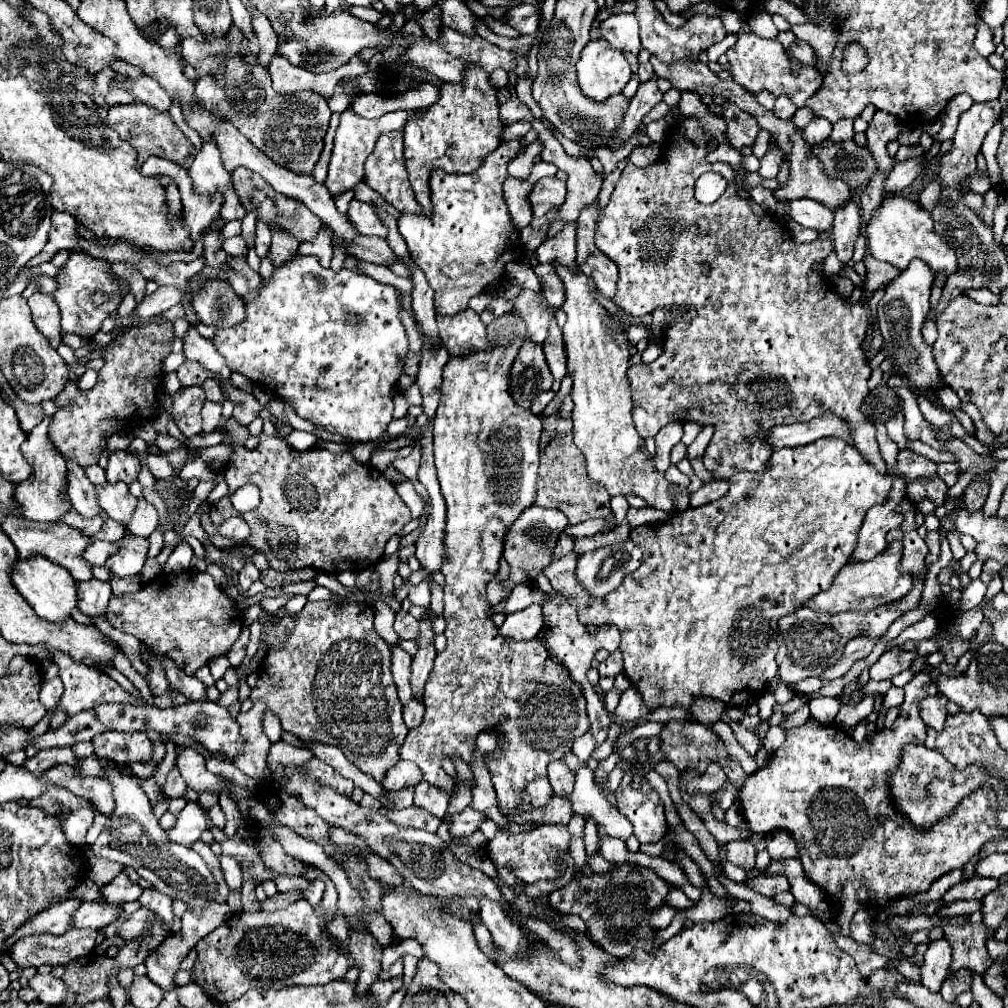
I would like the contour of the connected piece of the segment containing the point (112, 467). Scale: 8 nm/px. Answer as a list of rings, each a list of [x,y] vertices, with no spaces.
[[[112,451],[110,459],[108,459],[108,467],[106,467],[106,479],[110,483],[114,483],[114,481],[132,483],[138,479],[140,469],[142,469],[142,465],[134,453]]]

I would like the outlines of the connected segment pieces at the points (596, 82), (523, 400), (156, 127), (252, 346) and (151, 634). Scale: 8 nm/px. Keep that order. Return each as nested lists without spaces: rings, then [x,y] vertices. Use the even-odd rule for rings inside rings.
[[[606,39],[590,41],[582,51],[576,69],[582,93],[594,101],[606,101],[610,95],[622,93],[632,77],[626,57],[610,49]]]
[[[524,341],[510,369],[510,395],[516,405],[530,409],[534,397],[552,387],[552,373],[542,357],[542,347]]]
[[[142,101],[128,103],[128,105],[114,105],[112,109],[108,109],[108,125],[120,135],[122,141],[128,141],[136,149],[138,165],[142,165],[152,155],[182,165],[186,155],[194,153],[194,145],[174,125],[170,113],[168,111],[156,111],[156,109],[148,107],[148,105],[144,105]]]
[[[296,255],[290,263],[274,269],[272,279],[264,281],[260,295],[254,301],[246,303],[246,321],[242,321],[242,325],[236,325],[234,329],[218,329],[212,341],[232,371],[246,375],[250,381],[256,381],[264,389],[270,389],[270,393],[276,393],[280,399],[292,403],[296,413],[302,419],[308,419],[314,425],[324,427],[328,433],[338,433],[338,435],[346,437],[350,443],[378,441],[386,433],[388,423],[392,421],[394,403],[392,403],[390,391],[394,389],[398,377],[402,375],[402,357],[406,357],[406,349],[408,349],[408,337],[406,337],[406,331],[402,329],[402,321],[398,321],[398,301],[396,301],[396,289],[392,285],[378,283],[372,277],[360,275],[350,269],[342,269],[342,271],[324,269],[324,267],[320,267],[316,257]]]
[[[196,569],[178,575],[170,573],[170,577],[160,575],[140,591],[111,598],[106,619],[114,629],[130,633],[156,653],[172,657],[186,675],[194,675],[198,667],[226,655],[240,635],[240,613],[234,599],[214,583],[212,575]]]

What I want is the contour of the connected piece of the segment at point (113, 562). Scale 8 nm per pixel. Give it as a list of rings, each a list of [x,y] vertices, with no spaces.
[[[124,535],[122,539],[116,541],[116,547],[118,551],[106,559],[104,567],[110,569],[118,577],[138,575],[146,561],[148,539],[136,537],[136,535]]]

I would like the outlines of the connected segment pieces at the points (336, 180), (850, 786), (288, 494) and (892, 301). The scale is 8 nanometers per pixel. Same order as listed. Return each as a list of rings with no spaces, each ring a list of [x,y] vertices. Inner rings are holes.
[[[348,107],[340,115],[340,125],[338,125],[336,139],[334,139],[334,151],[332,151],[332,159],[330,159],[330,171],[328,171],[328,179],[326,179],[326,187],[330,189],[330,193],[338,195],[340,191],[346,191],[346,189],[352,189],[354,185],[358,185],[364,179],[364,161],[372,153],[374,141],[382,133],[404,129],[404,125],[410,119],[416,119],[420,115],[422,115],[420,109],[410,109],[410,111],[394,111],[394,113],[388,113],[388,115],[380,117],[380,119],[362,119],[360,115],[354,113],[352,107]]]
[[[926,671],[918,673],[904,687],[904,691],[906,691],[906,699],[900,705],[900,715],[894,721],[894,725],[890,729],[876,731],[870,737],[872,741],[870,743],[864,741],[862,747],[856,741],[852,741],[844,729],[836,725],[822,725],[812,717],[804,725],[788,729],[786,741],[772,755],[770,765],[764,765],[752,775],[748,775],[742,793],[738,797],[742,817],[748,821],[750,829],[764,835],[774,829],[786,829],[796,837],[800,861],[804,865],[806,875],[832,899],[838,911],[834,923],[842,927],[842,933],[836,935],[834,939],[840,949],[844,949],[850,957],[854,957],[862,979],[868,979],[874,973],[874,969],[884,969],[888,957],[874,953],[868,945],[858,945],[848,937],[850,921],[860,907],[886,905],[890,899],[928,891],[932,881],[936,881],[944,873],[962,869],[980,851],[982,843],[990,839],[1006,839],[1006,831],[998,829],[996,825],[998,801],[994,797],[994,791],[988,787],[980,787],[974,793],[970,793],[970,797],[962,799],[950,817],[938,821],[938,825],[934,825],[934,829],[928,831],[914,829],[904,817],[898,817],[898,813],[890,809],[890,793],[886,793],[886,781],[890,777],[890,769],[898,765],[898,757],[902,755],[902,745],[924,743],[926,725],[920,717],[920,701],[930,695],[938,695],[938,687],[930,679],[930,675],[926,675]]]
[[[230,417],[224,429],[230,435],[228,443],[234,445],[234,453],[226,465],[228,495],[240,485],[254,483],[260,489],[260,501],[270,501],[272,507],[256,507],[252,513],[238,513],[230,497],[224,497],[210,505],[210,521],[222,525],[228,517],[238,515],[250,525],[266,517],[268,525],[260,523],[260,531],[250,531],[246,543],[262,551],[276,571],[314,567],[332,575],[340,571],[360,573],[374,567],[384,557],[386,541],[410,521],[410,509],[384,473],[370,465],[356,463],[350,453],[310,449],[294,457],[284,439],[268,435],[262,435],[254,451],[248,451],[244,449],[244,439],[248,439],[246,427],[238,427]]]
[[[912,261],[908,269],[904,269],[892,283],[886,285],[884,297],[878,303],[878,325],[884,337],[884,349],[888,351],[888,357],[892,359],[896,373],[908,377],[908,383],[912,389],[926,393],[926,397],[936,397],[936,393],[948,385],[942,379],[940,369],[934,361],[932,347],[922,339],[922,333],[920,333],[930,313],[930,303],[928,303],[930,289],[932,289],[930,267],[926,267],[924,261]]]

